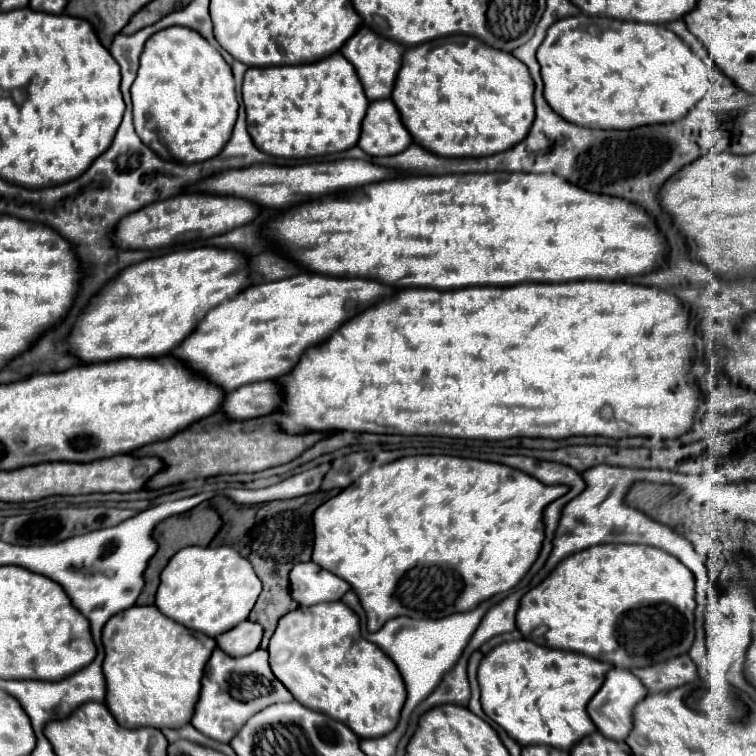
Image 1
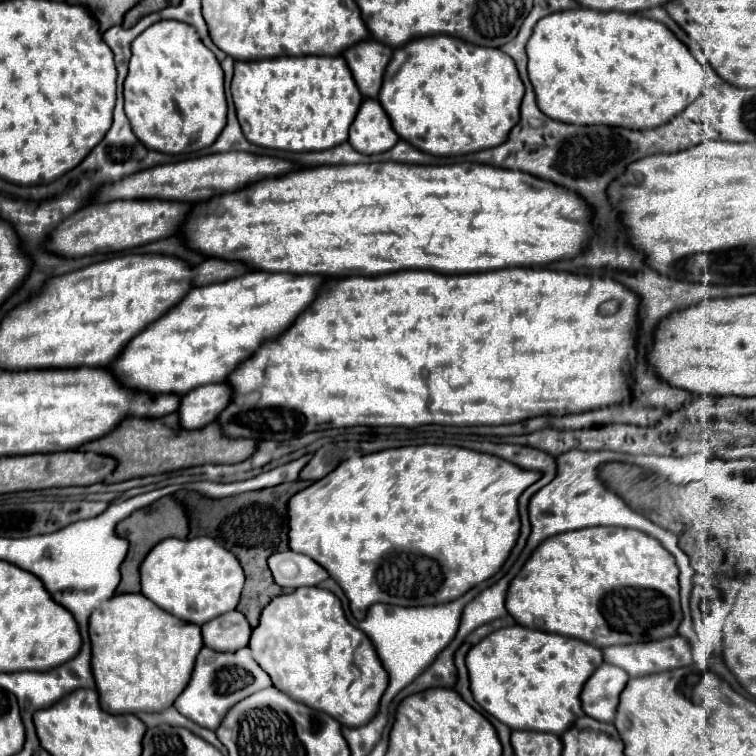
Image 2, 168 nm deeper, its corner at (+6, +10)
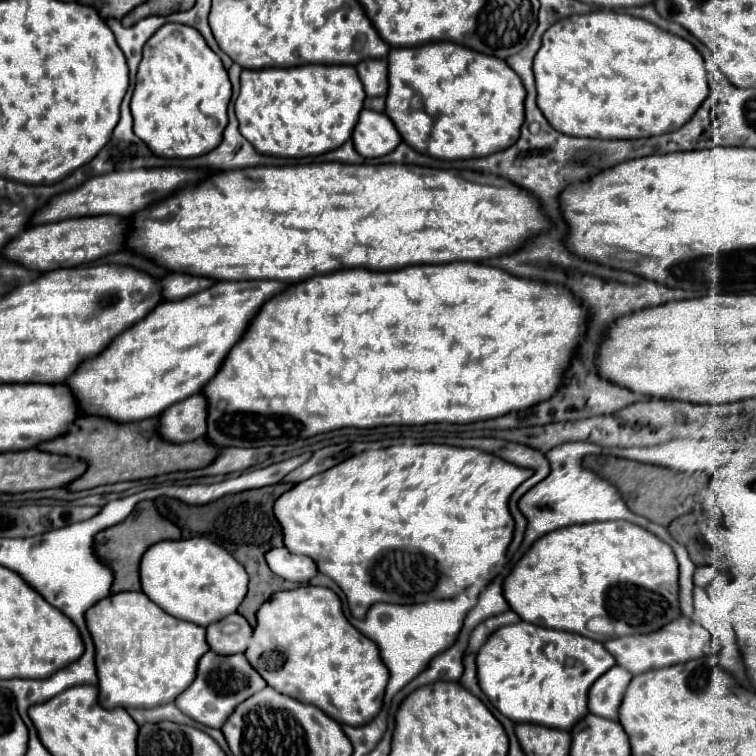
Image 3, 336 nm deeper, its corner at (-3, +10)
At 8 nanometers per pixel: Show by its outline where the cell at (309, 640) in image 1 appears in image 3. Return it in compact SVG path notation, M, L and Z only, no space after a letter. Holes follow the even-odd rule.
M303 585L291 591L279 591L269 601L265 601L257 611L257 627L245 655L269 687L301 703L319 707L341 725L367 725L383 707L389 671L379 657L379 649L347 621L339 595L327 587Z

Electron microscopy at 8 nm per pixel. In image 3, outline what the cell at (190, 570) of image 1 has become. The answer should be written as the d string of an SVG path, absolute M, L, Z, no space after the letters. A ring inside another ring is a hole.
M207 537L159 541L151 545L141 559L139 573L143 593L147 593L151 601L169 615L203 627L235 613L247 595L249 583L245 567L227 549Z

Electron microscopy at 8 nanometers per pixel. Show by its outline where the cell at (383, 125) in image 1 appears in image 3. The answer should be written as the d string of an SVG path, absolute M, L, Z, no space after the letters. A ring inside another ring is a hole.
M363 109L353 131L353 143L363 157L373 159L391 153L401 143L401 135L385 113Z

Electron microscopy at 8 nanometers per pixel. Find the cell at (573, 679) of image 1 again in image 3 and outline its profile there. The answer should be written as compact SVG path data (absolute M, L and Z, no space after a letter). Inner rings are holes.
M525 621L515 625L505 625L497 629L485 645L477 653L477 679L481 691L487 695L491 705L499 709L505 717L515 723L535 723L549 725L553 729L569 731L575 721L587 715L587 693L595 679L599 679L605 671L615 665L611 653L603 647L603 643L593 641L583 635L575 635L569 631L555 631L537 627Z

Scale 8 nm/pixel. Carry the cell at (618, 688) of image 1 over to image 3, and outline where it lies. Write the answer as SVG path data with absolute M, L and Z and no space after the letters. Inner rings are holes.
M619 665L611 667L607 673L603 673L589 691L589 711L593 715L617 719L619 705L623 701L625 689L633 675L627 669L621 669Z

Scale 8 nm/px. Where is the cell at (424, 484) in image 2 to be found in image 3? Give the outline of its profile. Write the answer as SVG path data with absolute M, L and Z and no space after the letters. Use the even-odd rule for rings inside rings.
M413 441L387 447L387 449L377 449L377 451L365 451L355 457L345 459L343 463L335 465L333 469L319 473L303 483L297 483L291 491L283 493L275 501L275 517L279 519L285 535L285 547L291 553L297 555L307 555L311 557L319 571L323 575L329 575L347 595L351 615L355 619L365 619L365 613L373 603L425 603L433 599L449 599L457 597L457 593L463 593L469 585L473 585L479 577L485 577L485 573L497 565L501 559L505 559L507 547L513 539L515 533L515 521L509 513L509 497L513 495L513 489L521 485L521 481L529 479L533 475L533 469L523 469L513 463L507 463L505 459L479 451L479 449L465 449L445 444L414 444Z

